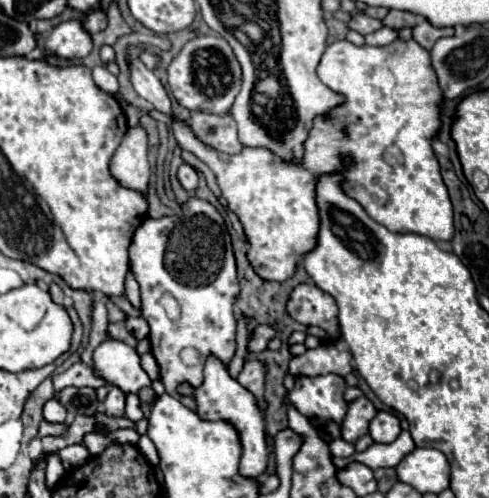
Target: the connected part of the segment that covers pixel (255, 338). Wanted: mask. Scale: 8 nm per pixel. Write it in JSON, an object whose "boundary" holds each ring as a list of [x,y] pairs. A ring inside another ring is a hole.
{"boundary":[[[259,325],[259,327],[253,331],[251,339],[249,339],[249,351],[259,353],[259,351],[267,349],[269,341],[271,341],[275,335],[277,335],[275,327],[271,327],[271,325]]]}

